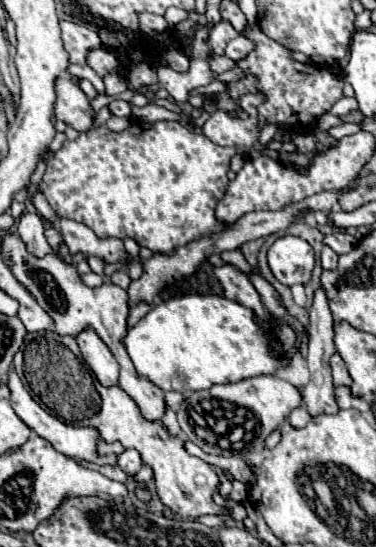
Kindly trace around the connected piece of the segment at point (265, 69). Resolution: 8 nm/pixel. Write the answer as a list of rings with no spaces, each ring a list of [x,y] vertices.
[[[252,24],[250,28],[240,32],[248,40],[254,42],[254,50],[236,62],[238,68],[246,72],[242,80],[228,82],[226,84],[226,94],[238,104],[240,98],[246,92],[260,92],[264,96],[264,102],[258,106],[258,128],[266,124],[276,124],[276,126],[286,126],[292,128],[292,132],[304,132],[312,130],[316,120],[330,112],[330,108],[344,96],[344,80],[342,76],[330,68],[330,66],[320,66],[320,64],[302,64],[292,58],[292,50],[286,46],[278,44],[276,40],[268,38],[258,24]]]

